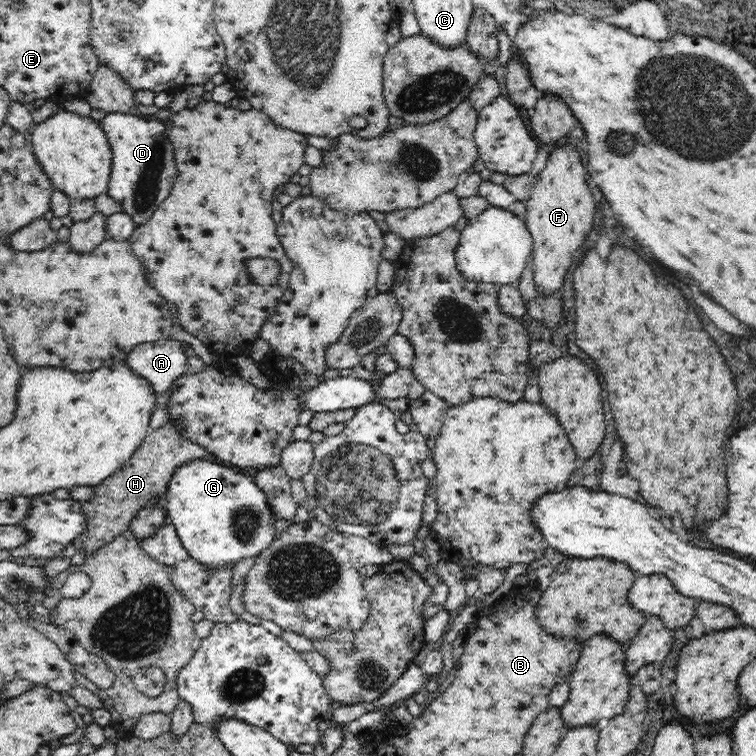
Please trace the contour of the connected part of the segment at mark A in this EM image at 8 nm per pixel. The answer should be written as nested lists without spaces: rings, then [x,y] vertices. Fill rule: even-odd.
[[[171,338],[156,342],[144,341],[134,346],[125,358],[125,364],[145,378],[158,396],[168,392],[173,382],[190,369],[182,342]]]

